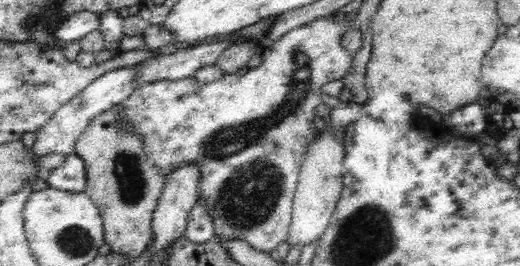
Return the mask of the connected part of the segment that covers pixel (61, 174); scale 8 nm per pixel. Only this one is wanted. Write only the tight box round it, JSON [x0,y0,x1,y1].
[42,153,86,192]

